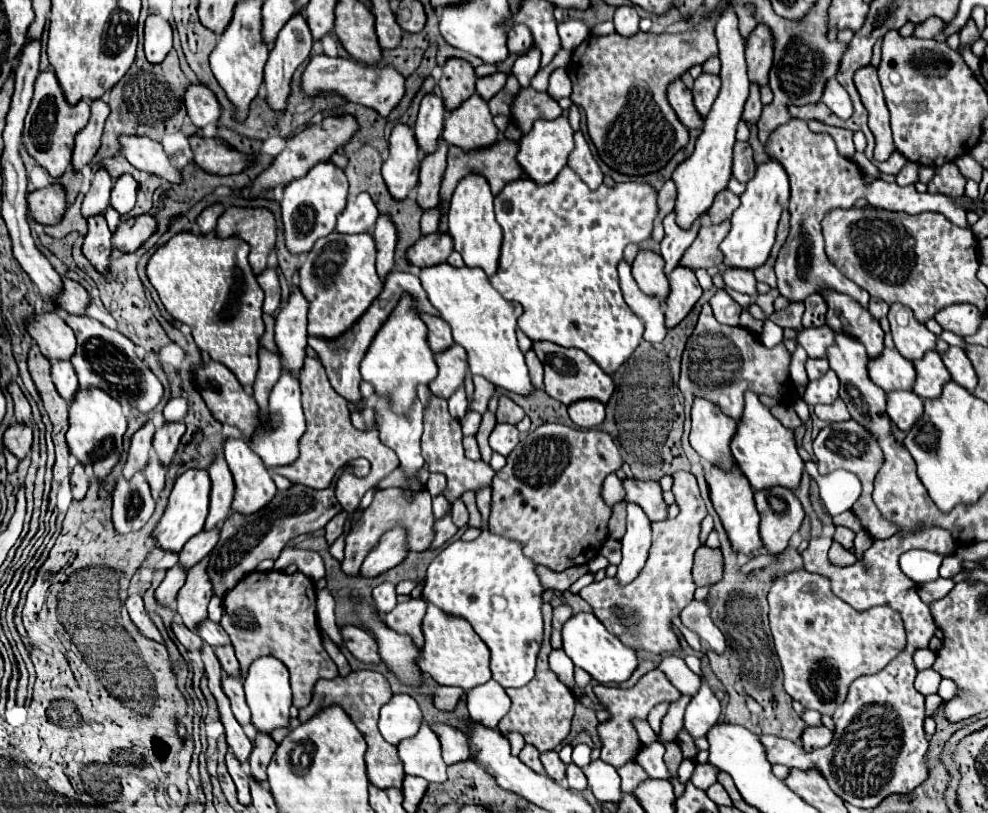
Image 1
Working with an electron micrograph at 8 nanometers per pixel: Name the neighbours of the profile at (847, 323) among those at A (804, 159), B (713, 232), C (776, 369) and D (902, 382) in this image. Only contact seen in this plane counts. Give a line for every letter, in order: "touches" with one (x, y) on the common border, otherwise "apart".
A: touches (845, 294)
B: apart
C: apart
D: touches (879, 355)

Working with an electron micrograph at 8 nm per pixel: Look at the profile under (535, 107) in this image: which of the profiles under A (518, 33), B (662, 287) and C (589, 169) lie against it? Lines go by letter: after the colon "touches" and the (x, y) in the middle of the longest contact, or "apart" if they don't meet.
A: apart
B: apart
C: apart

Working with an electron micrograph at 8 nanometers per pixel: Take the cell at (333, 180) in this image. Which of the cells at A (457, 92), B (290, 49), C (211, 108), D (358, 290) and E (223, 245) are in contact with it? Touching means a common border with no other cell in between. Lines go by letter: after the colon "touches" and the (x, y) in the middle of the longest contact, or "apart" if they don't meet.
A: apart
B: apart
C: apart
D: touches (320, 238)
E: apart

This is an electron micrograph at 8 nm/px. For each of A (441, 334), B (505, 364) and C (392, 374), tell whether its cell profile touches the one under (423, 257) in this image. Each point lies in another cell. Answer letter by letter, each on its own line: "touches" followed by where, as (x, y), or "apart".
A: apart
B: touches (433, 264)
C: apart

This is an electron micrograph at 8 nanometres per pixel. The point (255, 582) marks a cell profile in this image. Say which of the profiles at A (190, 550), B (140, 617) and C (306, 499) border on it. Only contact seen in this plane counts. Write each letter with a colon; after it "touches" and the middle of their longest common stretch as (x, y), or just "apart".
A: apart
B: apart
C: touches (239, 582)

